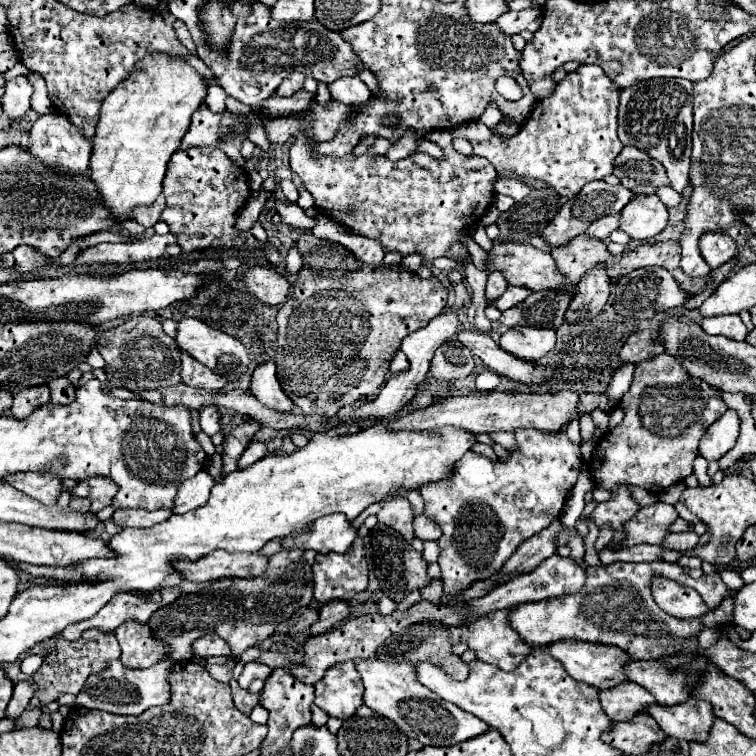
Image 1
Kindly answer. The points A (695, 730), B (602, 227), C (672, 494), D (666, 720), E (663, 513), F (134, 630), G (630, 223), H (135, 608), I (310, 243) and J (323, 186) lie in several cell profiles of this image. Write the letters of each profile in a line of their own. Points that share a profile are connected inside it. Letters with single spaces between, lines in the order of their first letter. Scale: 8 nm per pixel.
A D
B
C
E
F
G
H
I
J

